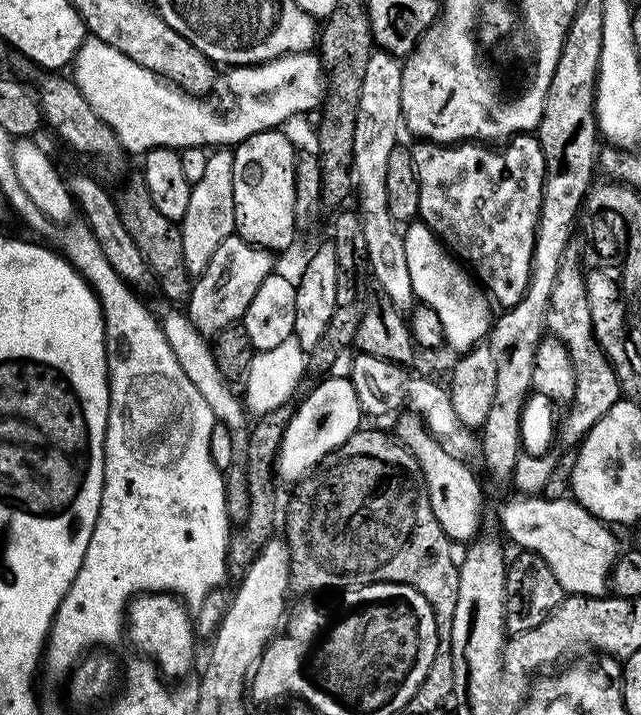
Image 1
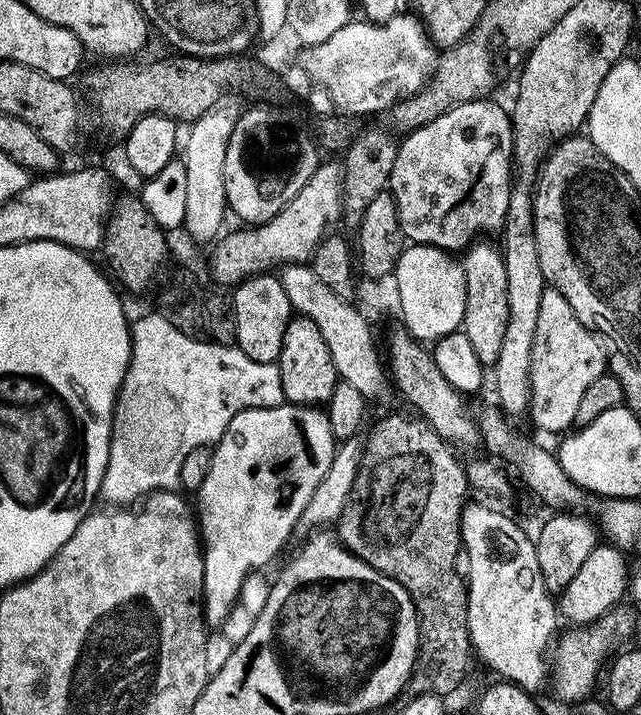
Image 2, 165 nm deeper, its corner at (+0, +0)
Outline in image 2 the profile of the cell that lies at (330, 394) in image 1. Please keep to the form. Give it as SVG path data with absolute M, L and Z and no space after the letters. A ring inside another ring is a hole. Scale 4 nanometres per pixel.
M285 402L273 408L244 408L230 418L225 432L211 449L212 461L198 491L198 532L204 553L204 617L207 625L219 627L232 608L232 595L239 590L244 575L251 568L270 563L283 550L292 527L295 529L299 525L302 510L306 510L306 502L310 502L310 494L314 494L314 486L318 486L322 474L330 470L337 447L327 411L316 406Z

